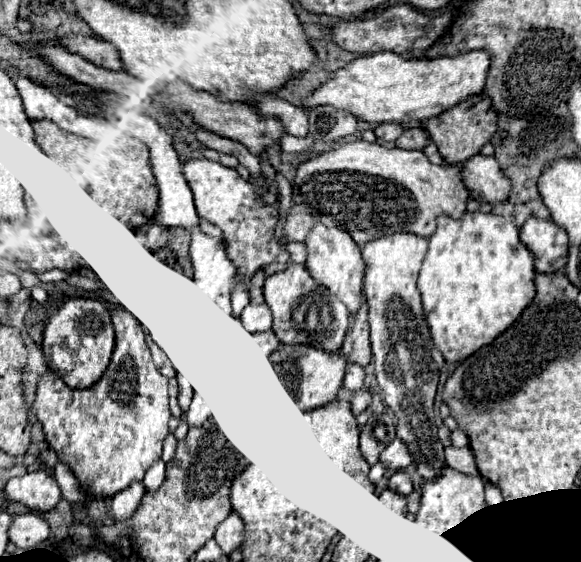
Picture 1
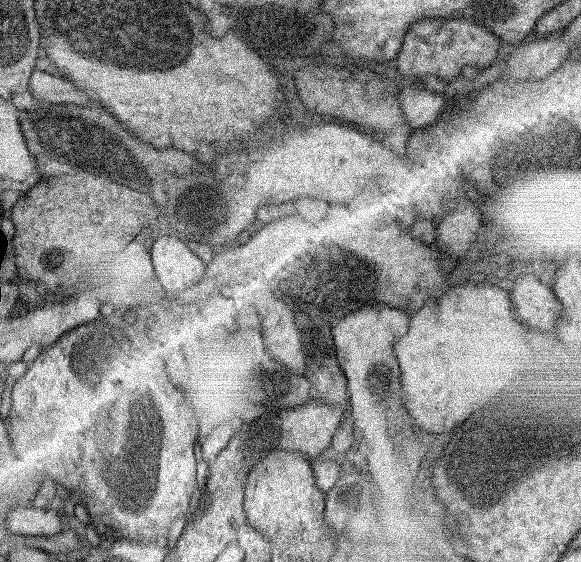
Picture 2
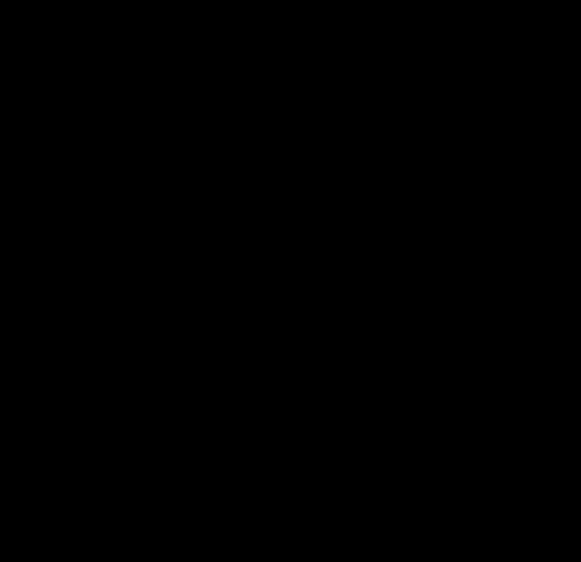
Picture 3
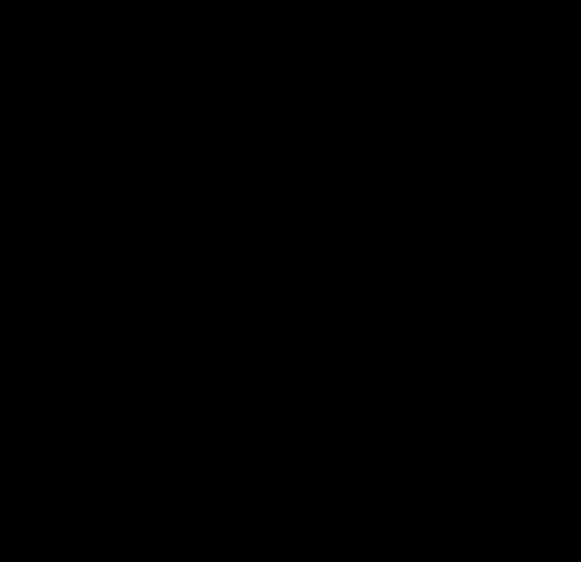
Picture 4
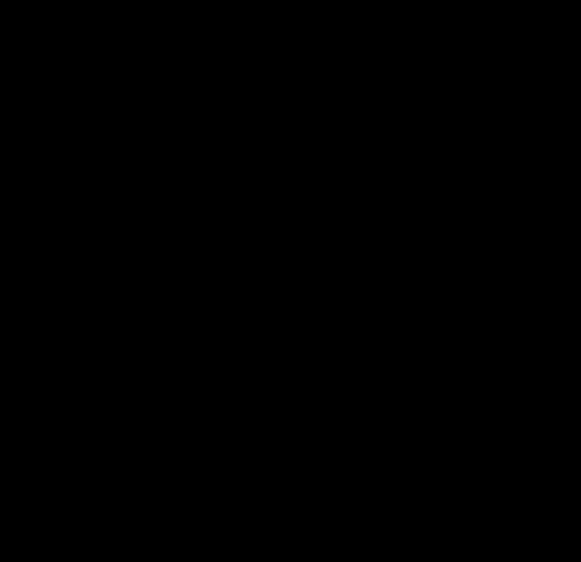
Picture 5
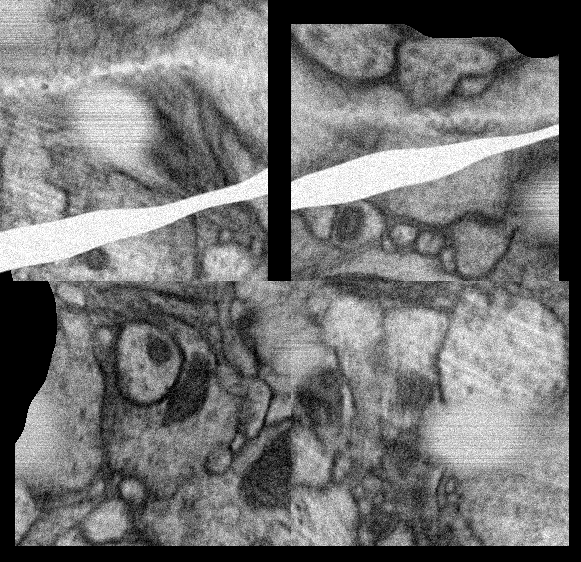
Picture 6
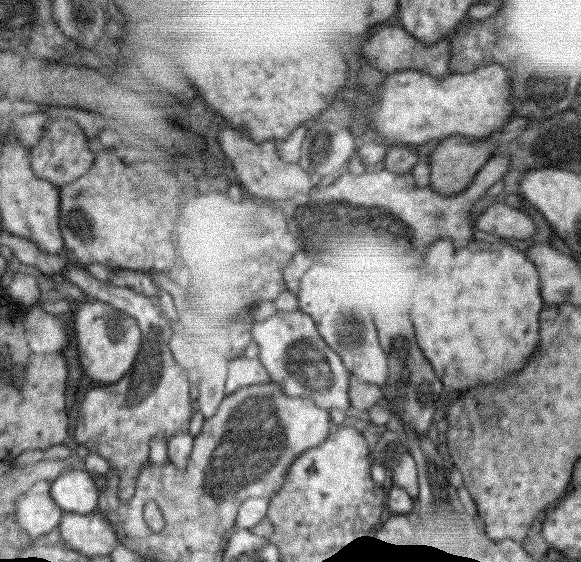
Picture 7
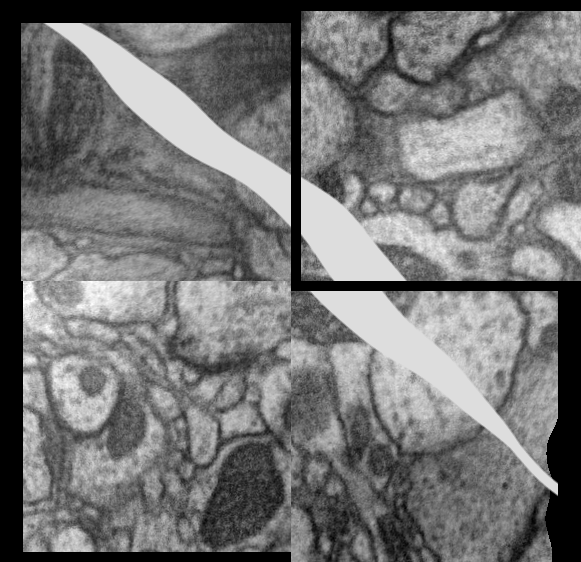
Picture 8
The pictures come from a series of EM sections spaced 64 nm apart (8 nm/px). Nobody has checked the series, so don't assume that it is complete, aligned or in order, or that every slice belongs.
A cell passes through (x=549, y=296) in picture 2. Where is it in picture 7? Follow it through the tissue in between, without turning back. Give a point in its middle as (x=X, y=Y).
(x=562, y=282)

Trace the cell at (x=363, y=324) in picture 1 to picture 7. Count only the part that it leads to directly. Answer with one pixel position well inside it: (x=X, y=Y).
(x=363, y=396)

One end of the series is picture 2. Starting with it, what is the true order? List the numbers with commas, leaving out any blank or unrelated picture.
2, 1, 6, 7, 8

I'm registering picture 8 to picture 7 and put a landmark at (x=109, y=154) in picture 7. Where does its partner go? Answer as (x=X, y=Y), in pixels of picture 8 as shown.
(x=87, y=253)

